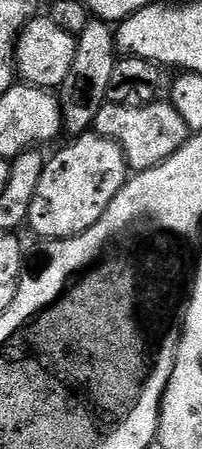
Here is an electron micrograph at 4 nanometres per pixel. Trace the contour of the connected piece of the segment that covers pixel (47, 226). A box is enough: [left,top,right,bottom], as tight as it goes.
[26,132,130,240]

